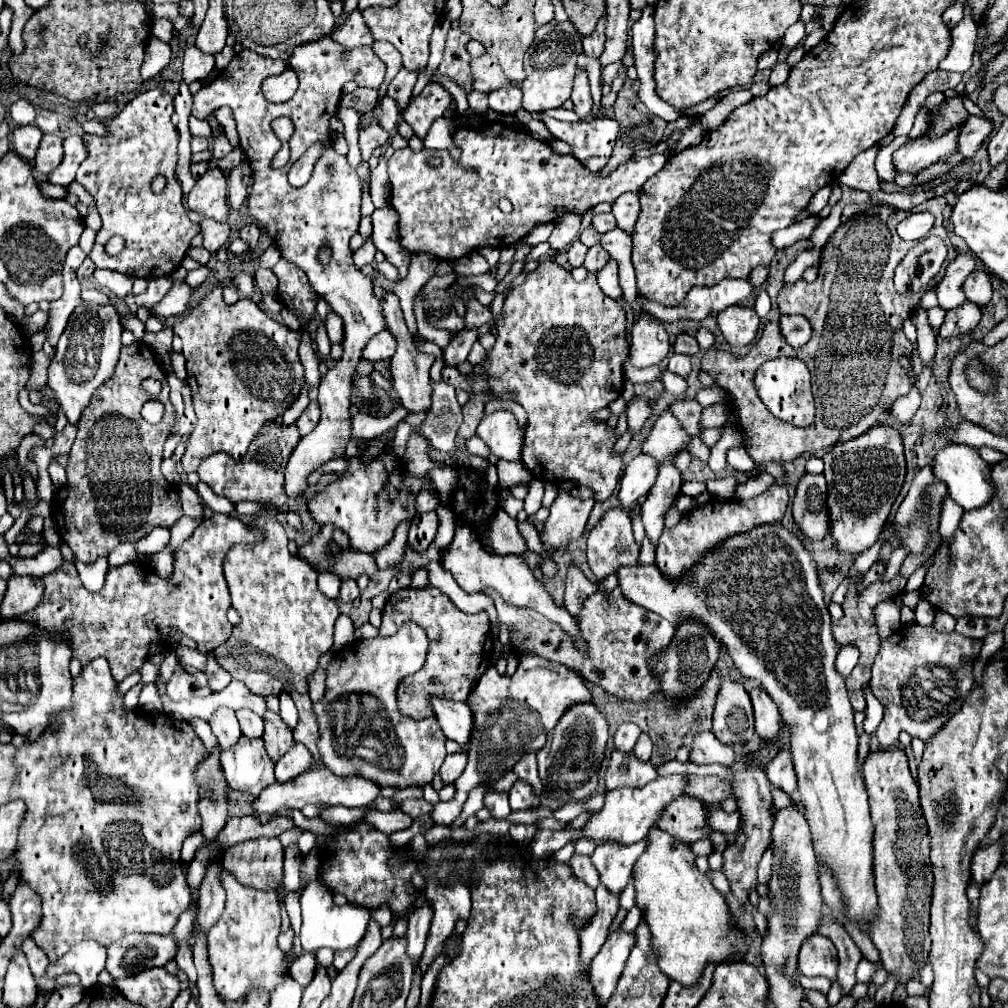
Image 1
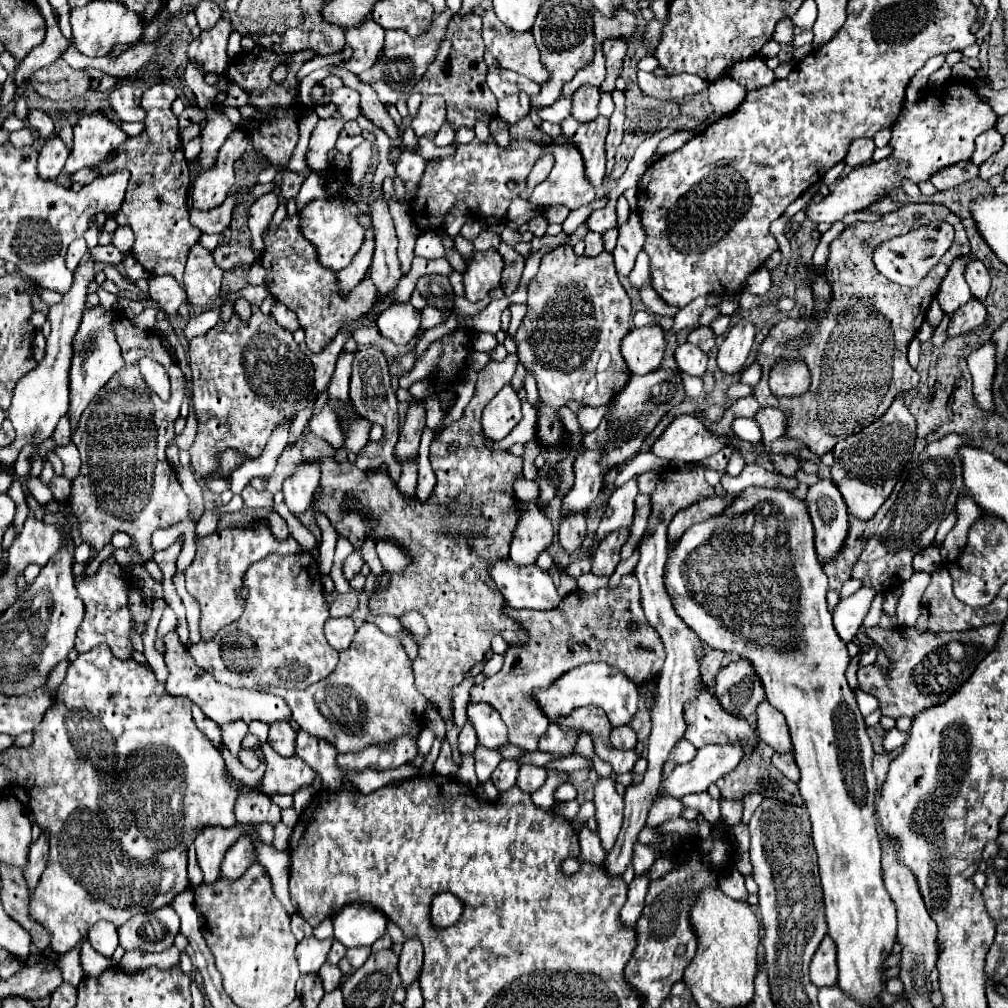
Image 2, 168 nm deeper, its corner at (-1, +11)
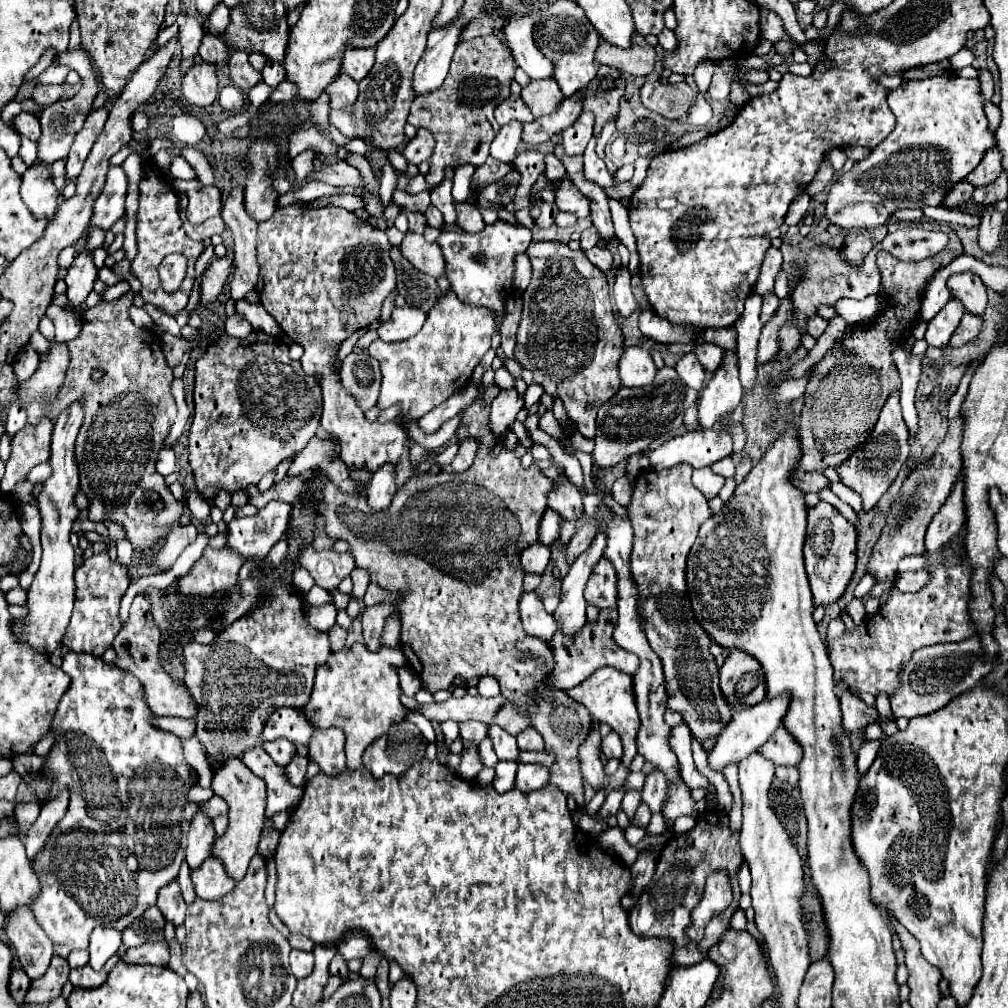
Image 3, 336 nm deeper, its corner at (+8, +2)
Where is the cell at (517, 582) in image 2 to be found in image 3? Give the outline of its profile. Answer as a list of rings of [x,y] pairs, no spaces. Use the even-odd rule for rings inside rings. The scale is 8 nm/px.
[[[523,592],[519,598],[519,612],[527,634],[549,640],[555,632],[553,616],[543,608],[541,598],[535,592]]]

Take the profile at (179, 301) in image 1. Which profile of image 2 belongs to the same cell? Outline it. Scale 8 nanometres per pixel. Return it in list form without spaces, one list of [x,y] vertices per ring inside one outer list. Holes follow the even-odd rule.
[[[194,245],[188,255],[186,273],[184,273],[184,291],[188,295],[188,303],[198,307],[210,307],[220,297],[224,271],[214,263],[214,257],[202,245]]]

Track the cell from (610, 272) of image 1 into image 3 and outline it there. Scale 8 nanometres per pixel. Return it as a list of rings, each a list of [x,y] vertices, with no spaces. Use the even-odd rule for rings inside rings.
[[[619,266],[615,270],[615,286],[613,286],[613,296],[615,296],[615,304],[617,304],[617,310],[621,316],[629,316],[637,304],[635,304],[635,298],[631,294],[631,286],[629,286],[629,270]]]

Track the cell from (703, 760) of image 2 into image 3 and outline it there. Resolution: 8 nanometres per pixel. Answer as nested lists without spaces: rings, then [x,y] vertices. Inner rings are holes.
[[[779,694],[777,698],[771,698],[771,700],[765,698],[763,702],[759,702],[757,706],[751,706],[751,708],[743,708],[743,710],[735,708],[731,722],[725,726],[725,730],[717,738],[717,744],[707,754],[709,768],[713,772],[721,774],[725,770],[725,766],[737,764],[743,758],[747,758],[747,754],[757,752],[769,740],[769,736],[781,726],[781,720],[783,720],[783,714],[787,712],[787,706],[789,706],[787,694]]]

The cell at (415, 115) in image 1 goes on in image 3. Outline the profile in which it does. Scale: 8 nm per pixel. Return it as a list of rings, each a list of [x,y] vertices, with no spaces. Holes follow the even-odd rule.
[[[417,128],[415,138],[411,138],[403,150],[403,156],[407,158],[407,162],[413,164],[421,164],[423,160],[429,160],[431,152],[433,152],[433,134],[427,128]]]

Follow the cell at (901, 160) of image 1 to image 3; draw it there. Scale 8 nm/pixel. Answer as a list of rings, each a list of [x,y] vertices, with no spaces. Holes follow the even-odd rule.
[[[955,72],[927,80],[911,80],[905,88],[895,88],[887,96],[889,108],[897,118],[893,134],[887,136],[877,148],[871,150],[867,160],[855,164],[851,172],[839,176],[831,186],[825,202],[825,220],[845,230],[875,228],[885,224],[897,208],[921,208],[939,206],[947,190],[963,180],[983,158],[983,152],[995,146],[995,136],[989,132],[987,118],[983,114],[983,98],[979,94],[977,78],[961,78]]]

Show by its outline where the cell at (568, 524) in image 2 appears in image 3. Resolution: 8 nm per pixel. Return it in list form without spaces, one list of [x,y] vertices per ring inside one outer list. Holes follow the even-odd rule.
[[[555,470],[553,478],[559,482],[559,488],[549,492],[549,498],[547,498],[549,508],[553,508],[555,512],[559,512],[559,516],[563,520],[577,520],[577,518],[581,518],[581,514],[583,514],[581,492],[569,480],[563,480],[557,474],[557,470]]]

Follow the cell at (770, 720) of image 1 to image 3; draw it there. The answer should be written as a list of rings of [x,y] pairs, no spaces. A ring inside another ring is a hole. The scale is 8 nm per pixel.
[[[783,728],[775,730],[775,734],[759,748],[759,752],[775,766],[797,766],[803,754],[801,746]]]

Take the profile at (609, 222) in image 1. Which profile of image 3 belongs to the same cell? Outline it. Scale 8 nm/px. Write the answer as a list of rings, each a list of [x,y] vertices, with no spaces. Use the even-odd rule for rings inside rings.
[[[587,226],[581,232],[581,250],[589,250],[599,242],[599,232],[595,230],[595,226]]]

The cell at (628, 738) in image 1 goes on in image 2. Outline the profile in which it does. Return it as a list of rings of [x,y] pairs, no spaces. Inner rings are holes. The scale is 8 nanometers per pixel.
[[[632,727],[628,729],[612,729],[610,733],[610,739],[612,739],[612,745],[620,751],[630,751],[636,747],[636,733]]]

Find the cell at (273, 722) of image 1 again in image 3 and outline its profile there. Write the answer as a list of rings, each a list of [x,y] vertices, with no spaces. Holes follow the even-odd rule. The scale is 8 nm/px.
[[[285,738],[273,740],[273,742],[265,742],[263,748],[265,748],[265,752],[275,760],[275,764],[279,764],[279,766],[287,766],[289,760],[291,760],[291,756],[295,754],[293,742],[289,742],[289,740],[285,740]]]

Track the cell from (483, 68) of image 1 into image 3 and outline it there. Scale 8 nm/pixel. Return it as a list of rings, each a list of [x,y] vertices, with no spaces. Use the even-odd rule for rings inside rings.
[[[509,96],[505,98],[497,108],[495,108],[495,118],[503,126],[509,120],[519,120],[519,122],[529,122],[533,120],[531,110],[527,110],[527,104],[521,100],[521,96]]]

